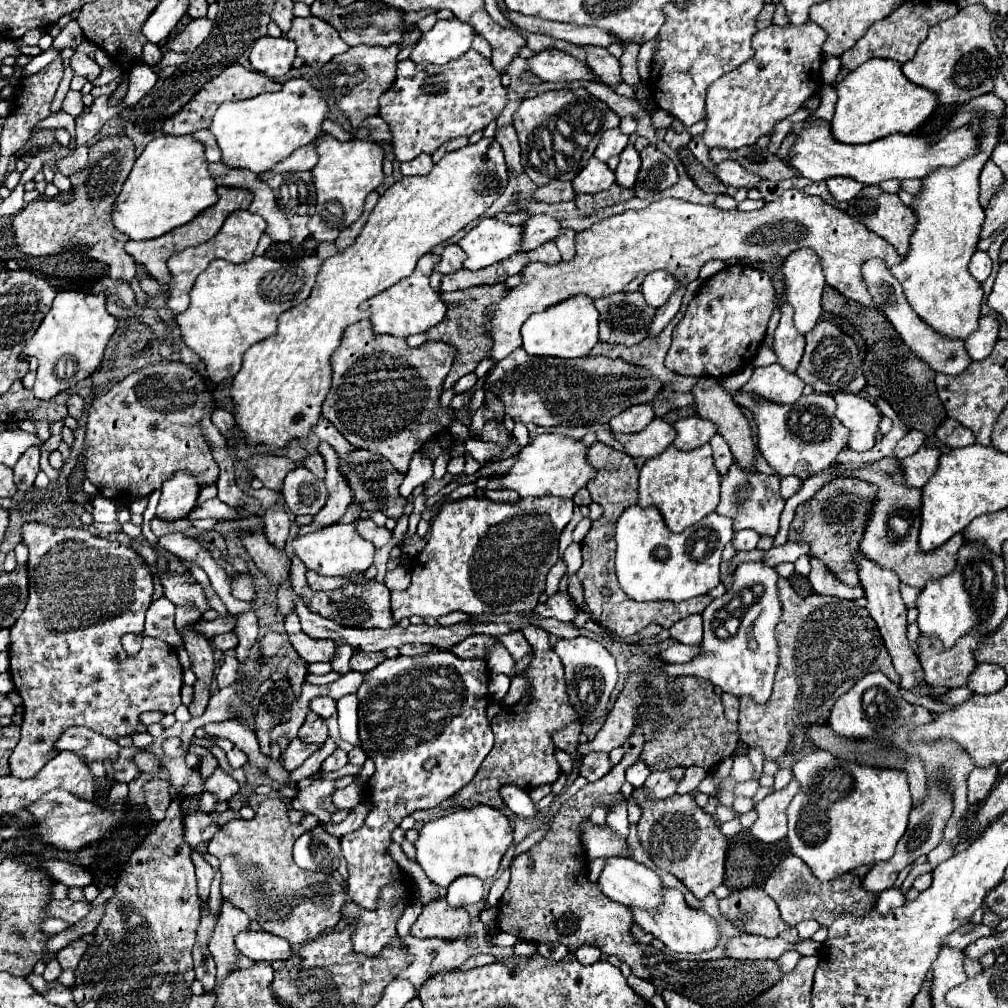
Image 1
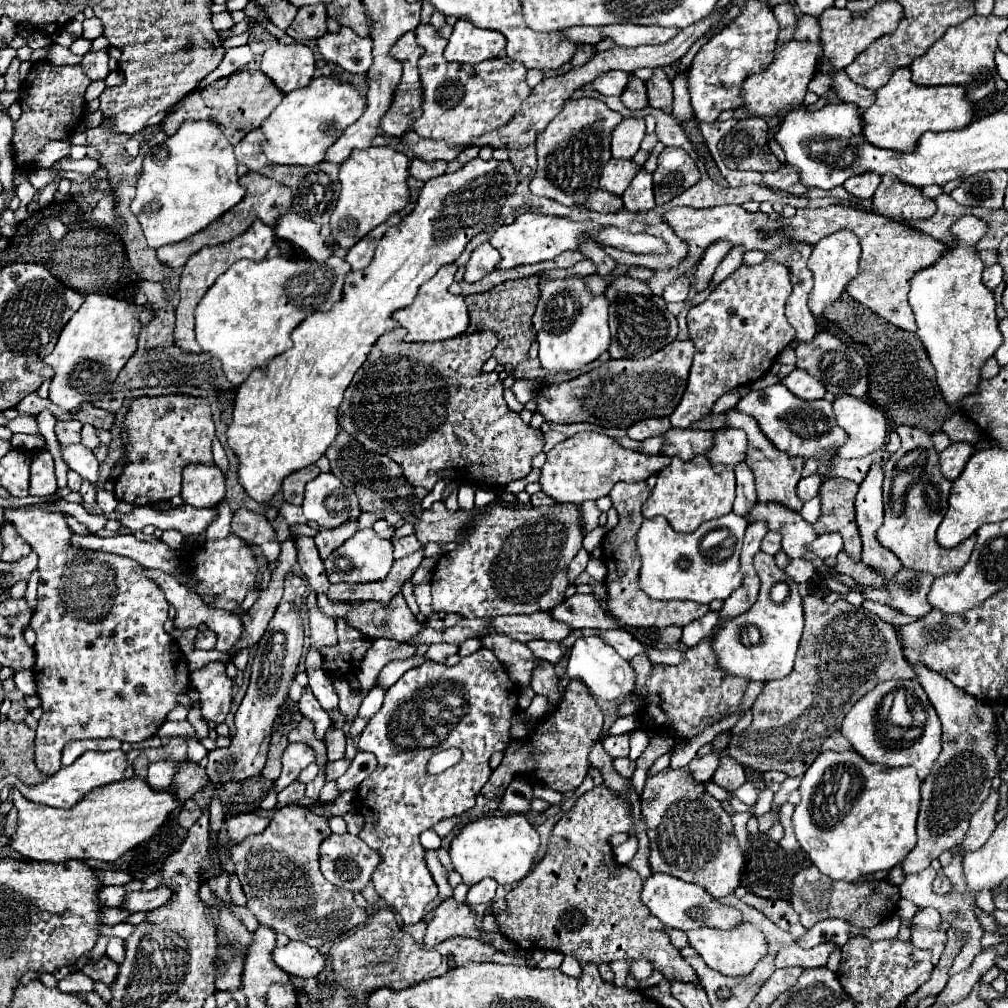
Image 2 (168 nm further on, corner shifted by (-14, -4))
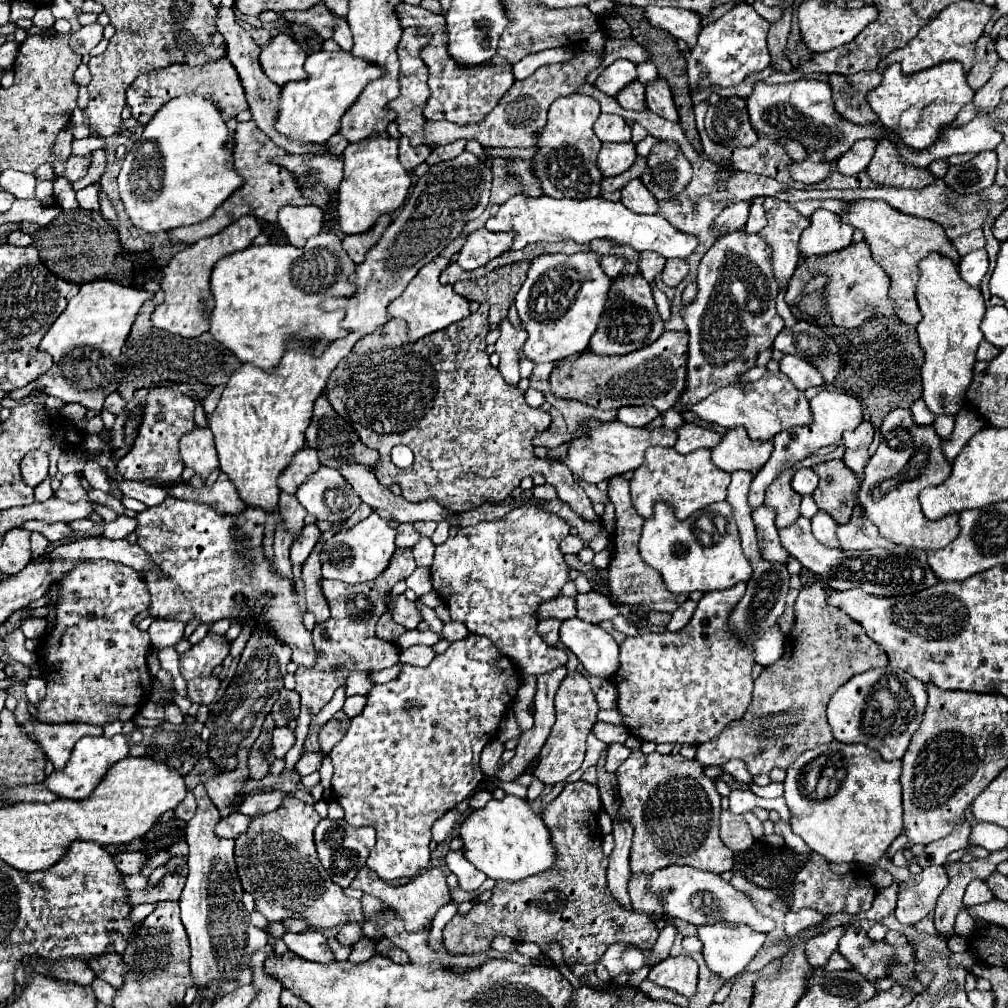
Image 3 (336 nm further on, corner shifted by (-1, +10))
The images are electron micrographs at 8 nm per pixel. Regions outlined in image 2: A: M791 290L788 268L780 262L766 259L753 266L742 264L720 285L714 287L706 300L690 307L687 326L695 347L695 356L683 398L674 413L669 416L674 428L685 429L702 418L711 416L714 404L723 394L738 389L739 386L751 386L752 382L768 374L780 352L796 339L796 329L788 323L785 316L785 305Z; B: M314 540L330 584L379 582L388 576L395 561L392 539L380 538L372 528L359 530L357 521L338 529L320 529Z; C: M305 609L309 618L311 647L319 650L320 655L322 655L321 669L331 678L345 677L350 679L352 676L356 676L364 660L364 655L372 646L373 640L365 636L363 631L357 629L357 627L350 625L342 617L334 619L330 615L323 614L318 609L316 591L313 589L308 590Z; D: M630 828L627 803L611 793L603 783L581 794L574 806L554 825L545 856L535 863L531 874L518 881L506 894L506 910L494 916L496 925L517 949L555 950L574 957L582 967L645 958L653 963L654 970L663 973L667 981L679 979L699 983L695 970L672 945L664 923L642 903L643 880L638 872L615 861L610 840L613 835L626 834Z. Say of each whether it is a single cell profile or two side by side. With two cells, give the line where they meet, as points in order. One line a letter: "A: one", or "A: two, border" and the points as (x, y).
A: one
B: two, border (358, 530), (340, 545), (323, 560)
C: two, border (335, 619), (337, 641), (334, 645), (323, 646), (319, 650)
D: one

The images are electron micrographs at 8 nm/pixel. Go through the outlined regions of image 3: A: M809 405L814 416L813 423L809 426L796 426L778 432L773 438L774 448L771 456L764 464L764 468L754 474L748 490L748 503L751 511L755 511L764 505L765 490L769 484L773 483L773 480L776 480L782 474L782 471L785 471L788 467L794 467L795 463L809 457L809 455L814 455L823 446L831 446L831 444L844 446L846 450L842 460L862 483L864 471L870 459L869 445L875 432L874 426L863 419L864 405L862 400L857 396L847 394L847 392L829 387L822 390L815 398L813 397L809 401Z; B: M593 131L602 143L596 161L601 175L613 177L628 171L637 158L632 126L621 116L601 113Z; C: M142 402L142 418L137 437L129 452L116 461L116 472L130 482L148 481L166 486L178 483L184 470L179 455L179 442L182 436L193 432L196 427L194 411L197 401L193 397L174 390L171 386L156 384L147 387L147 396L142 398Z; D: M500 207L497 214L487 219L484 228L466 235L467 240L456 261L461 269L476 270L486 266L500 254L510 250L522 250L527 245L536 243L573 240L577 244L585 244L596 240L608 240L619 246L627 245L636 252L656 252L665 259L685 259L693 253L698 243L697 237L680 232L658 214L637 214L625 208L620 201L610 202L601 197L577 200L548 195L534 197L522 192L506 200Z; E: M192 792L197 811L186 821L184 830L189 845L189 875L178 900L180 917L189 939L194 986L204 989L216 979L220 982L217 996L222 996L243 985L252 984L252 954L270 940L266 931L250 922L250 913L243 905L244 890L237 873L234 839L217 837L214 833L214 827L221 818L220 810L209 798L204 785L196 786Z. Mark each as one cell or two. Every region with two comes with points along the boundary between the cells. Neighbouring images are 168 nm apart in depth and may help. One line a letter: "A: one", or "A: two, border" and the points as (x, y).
A: two, border (863, 420), (855, 429), (847, 430), (841, 436), (841, 443)
B: two, border (631, 141), (616, 142), (602, 143)
C: one
D: two, border (484, 227), (491, 231), (510, 232), (513, 235), (511, 249)
E: one

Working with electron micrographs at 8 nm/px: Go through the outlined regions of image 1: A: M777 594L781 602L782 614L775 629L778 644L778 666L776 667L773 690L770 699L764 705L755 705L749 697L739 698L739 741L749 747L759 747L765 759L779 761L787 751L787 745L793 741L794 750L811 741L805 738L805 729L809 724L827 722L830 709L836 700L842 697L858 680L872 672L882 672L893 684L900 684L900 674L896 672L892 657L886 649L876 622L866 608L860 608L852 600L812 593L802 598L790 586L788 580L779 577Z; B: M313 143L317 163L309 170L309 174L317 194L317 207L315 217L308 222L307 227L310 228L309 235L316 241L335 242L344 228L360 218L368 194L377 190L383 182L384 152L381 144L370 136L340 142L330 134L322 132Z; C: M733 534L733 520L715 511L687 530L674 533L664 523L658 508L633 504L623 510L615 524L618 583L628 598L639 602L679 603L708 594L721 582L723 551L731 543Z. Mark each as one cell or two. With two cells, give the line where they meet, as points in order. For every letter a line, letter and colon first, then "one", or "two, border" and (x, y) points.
A: one
B: one
C: one

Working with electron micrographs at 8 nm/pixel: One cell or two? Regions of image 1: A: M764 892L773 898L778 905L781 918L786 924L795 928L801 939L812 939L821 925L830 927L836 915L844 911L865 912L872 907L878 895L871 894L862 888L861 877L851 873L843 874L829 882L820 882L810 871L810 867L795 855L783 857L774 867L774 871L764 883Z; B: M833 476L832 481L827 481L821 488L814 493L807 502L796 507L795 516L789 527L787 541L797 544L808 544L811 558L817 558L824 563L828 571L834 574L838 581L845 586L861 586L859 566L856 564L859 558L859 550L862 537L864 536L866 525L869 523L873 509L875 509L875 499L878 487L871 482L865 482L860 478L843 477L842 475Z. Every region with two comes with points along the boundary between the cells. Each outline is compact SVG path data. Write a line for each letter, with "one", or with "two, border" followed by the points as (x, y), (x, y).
A: two, border (821, 924), (813, 919), (804, 919), (792, 926)
B: one

